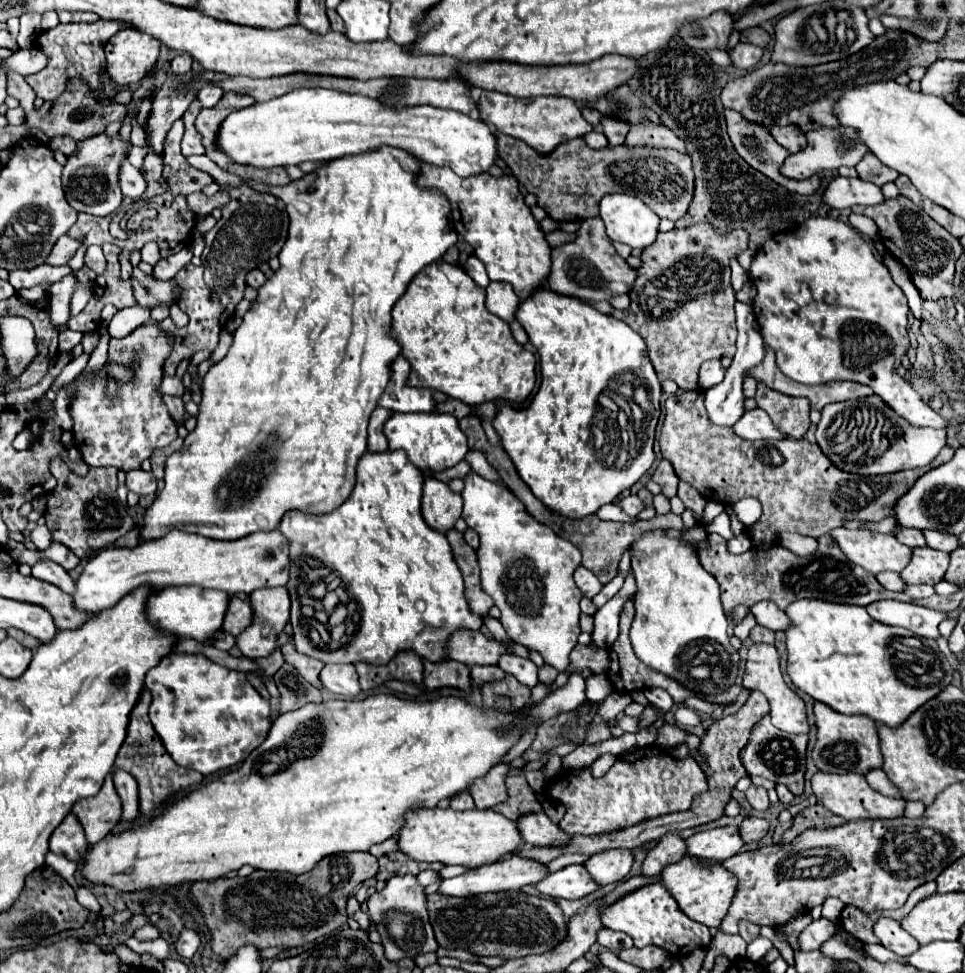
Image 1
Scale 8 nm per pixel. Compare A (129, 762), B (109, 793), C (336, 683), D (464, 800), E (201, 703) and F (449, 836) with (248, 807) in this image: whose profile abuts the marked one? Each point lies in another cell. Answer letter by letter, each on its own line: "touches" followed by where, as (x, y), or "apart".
A: touches (192, 788)
B: touches (98, 840)
C: touches (347, 698)
D: touches (457, 792)
E: touches (253, 749)
F: touches (414, 810)

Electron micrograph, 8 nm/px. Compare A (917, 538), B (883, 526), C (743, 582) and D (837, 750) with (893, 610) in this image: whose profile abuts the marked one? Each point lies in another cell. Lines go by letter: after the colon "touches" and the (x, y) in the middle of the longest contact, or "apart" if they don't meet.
A: apart
B: apart
C: touches (885, 599)
D: apart

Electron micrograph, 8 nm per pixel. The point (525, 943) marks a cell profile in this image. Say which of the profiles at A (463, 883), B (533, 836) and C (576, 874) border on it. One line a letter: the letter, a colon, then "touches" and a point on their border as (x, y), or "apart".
A: touches (477, 894)
B: apart
C: touches (546, 896)

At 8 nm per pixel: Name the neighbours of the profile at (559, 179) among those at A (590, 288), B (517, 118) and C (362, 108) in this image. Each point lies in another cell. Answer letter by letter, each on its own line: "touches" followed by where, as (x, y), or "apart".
A: touches (589, 217)
B: touches (532, 146)
C: touches (495, 143)

